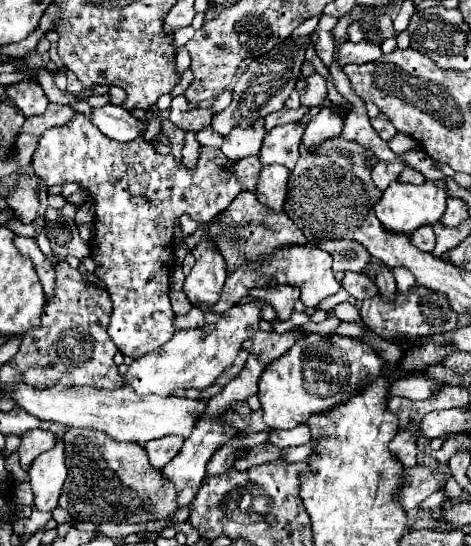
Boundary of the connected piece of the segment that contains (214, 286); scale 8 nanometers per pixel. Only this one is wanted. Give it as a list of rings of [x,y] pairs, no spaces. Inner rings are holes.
[[[208,241],[198,243],[192,249],[192,255],[196,257],[196,265],[184,281],[184,293],[192,307],[208,313],[224,289],[224,279],[228,275],[226,263],[216,247]]]

